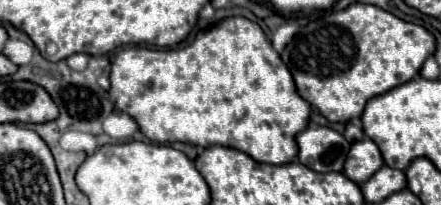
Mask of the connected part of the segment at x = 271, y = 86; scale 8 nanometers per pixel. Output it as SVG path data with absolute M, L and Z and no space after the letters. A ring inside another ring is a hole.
M233 16L233 18L225 18L221 24L215 24L213 28L199 32L197 38L183 46L183 48L171 48L171 50L149 50L149 48L125 48L121 52L115 54L113 58L113 66L111 66L111 90L109 96L113 98L113 102L117 104L117 108L129 116L133 116L141 128L141 132L151 138L153 142L187 142L187 144L195 144L195 146L213 146L213 144L221 144L221 146L229 146L235 150L241 150L245 154L249 154L251 158L255 158L257 162L265 162L265 164L287 164L297 156L297 142L295 142L295 134L299 134L301 130L307 128L309 122L309 114L311 114L311 106L297 94L293 76L289 74L289 68L281 62L279 54L275 52L275 48L271 46L271 42L267 40L265 32L261 30L261 26L257 22L251 22L243 16Z

